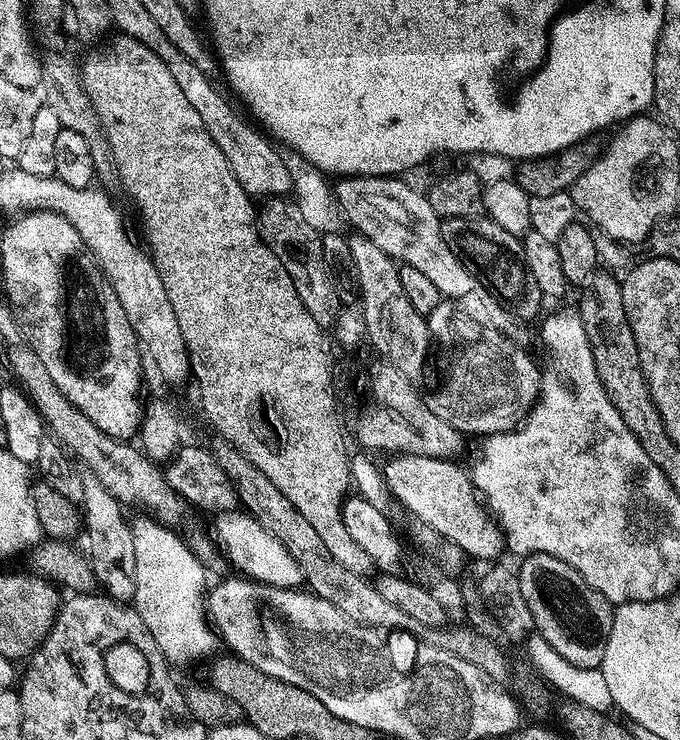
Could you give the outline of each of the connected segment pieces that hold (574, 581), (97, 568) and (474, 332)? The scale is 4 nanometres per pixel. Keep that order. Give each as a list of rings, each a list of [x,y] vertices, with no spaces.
[[[531,552],[519,564],[522,598],[526,598],[526,606],[530,606],[535,631],[546,638],[546,642],[566,658],[566,662],[583,668],[599,668],[606,654],[606,642],[610,642],[613,604],[594,590],[594,586],[590,586],[574,566],[562,562],[562,558]]]
[[[95,482],[84,485],[82,501],[82,551],[88,558],[88,565],[96,575],[97,585],[111,599],[128,602],[136,595],[136,575],[134,574],[134,534],[131,523],[122,513],[122,505],[109,492]]]
[[[441,299],[438,307],[426,317],[429,325],[445,324],[452,335],[452,365],[448,377],[433,396],[427,397],[430,414],[450,422],[454,430],[469,437],[487,438],[499,432],[515,432],[527,420],[542,387],[542,375],[536,364],[496,328],[488,324],[464,324],[453,301]]]

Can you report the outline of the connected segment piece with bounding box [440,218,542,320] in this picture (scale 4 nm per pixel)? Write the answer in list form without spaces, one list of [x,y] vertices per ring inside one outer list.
[[[491,218],[444,220],[440,229],[442,238],[446,238],[446,246],[454,250],[456,257],[467,266],[469,272],[476,275],[477,280],[484,283],[489,293],[493,292],[502,303],[509,304],[524,320],[541,315],[542,295],[534,274],[530,274],[521,237],[502,230],[502,226],[495,224]]]

